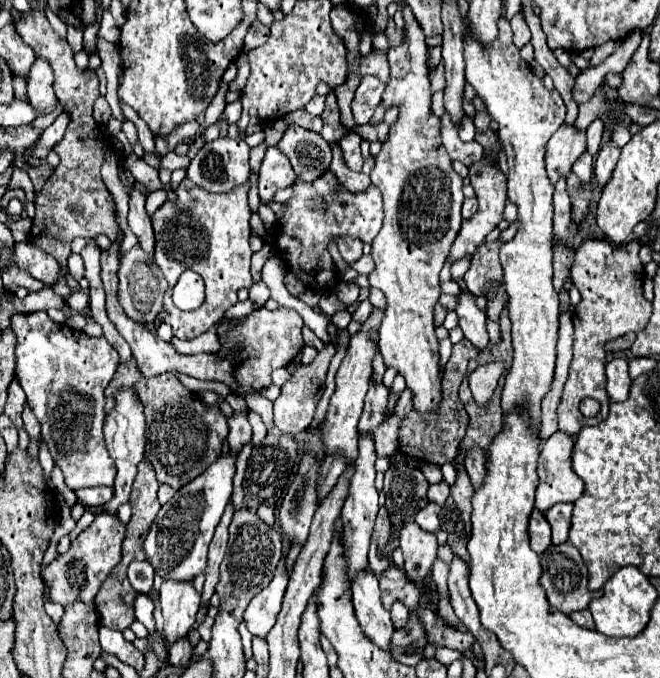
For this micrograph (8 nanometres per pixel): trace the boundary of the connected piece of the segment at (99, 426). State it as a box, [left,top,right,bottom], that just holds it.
[12,311,118,491]

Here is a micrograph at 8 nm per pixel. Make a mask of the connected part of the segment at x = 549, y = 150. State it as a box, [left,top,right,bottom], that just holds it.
[546,125,586,185]

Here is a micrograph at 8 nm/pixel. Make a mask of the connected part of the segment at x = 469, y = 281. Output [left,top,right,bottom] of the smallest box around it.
[464,241,508,323]

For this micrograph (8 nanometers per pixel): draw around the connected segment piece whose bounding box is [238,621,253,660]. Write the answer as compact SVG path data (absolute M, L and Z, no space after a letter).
M245 621L241 622L238 631L242 638L243 650L246 660L248 660L253 657L253 652L252 652L253 635L248 631Z

